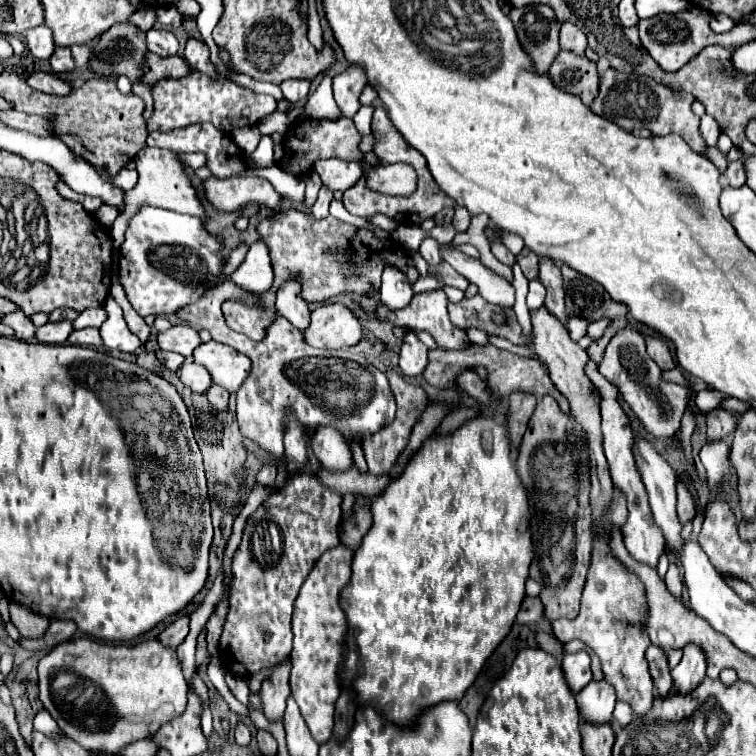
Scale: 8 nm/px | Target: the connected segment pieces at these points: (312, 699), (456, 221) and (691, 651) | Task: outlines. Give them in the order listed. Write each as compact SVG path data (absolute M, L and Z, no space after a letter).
M337 545L323 553L301 593L293 611L293 651L291 651L291 697L301 709L301 715L317 743L329 741L333 735L333 711L335 701L341 693L339 667L345 659L345 639L347 639L347 617L339 605L341 591L351 579L353 551L345 545Z
M458 206L455 209L452 223L458 232L464 232L470 225L470 219L471 217L467 209Z
M687 643L683 647L681 663L671 671L677 691L689 693L689 689L695 689L705 679L705 667L707 667L705 651L695 643Z

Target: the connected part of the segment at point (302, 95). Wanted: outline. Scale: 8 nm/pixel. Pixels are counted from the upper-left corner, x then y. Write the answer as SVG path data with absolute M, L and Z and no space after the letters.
M289 79L289 81L281 83L281 89L283 89L283 95L287 101L297 103L297 101L307 99L309 85L311 85L311 81L307 81L307 79Z

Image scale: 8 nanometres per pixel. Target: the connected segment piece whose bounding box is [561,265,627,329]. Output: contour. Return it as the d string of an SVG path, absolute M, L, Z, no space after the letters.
M561 265L563 279L565 279L565 303L569 309L569 315L579 315L591 321L609 317L613 319L611 327L617 329L621 325L627 327L627 307L623 303L617 303L611 299L611 295L593 279L573 271L569 265Z

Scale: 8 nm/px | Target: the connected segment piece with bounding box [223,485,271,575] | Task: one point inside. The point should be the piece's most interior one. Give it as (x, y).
(259, 494)

